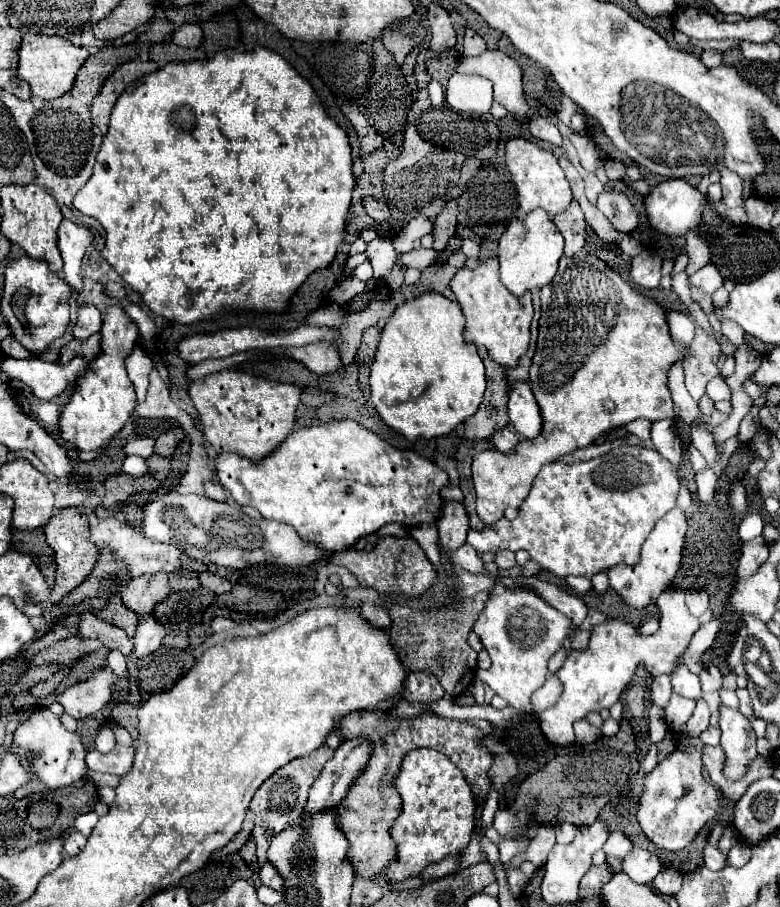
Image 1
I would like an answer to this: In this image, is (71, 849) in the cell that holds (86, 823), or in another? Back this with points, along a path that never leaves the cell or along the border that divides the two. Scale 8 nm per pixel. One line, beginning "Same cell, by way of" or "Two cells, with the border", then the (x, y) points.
Two cells, with the border (71, 830), (79, 831), (80, 833), (82, 833), (83, 836), (88, 837)

